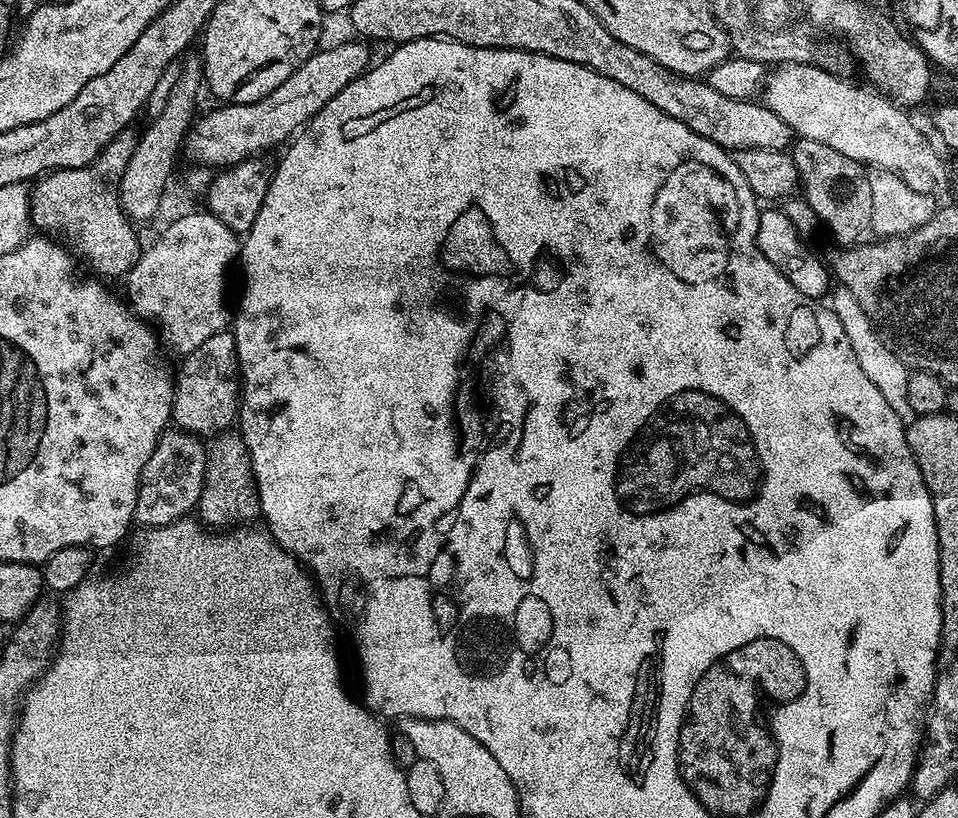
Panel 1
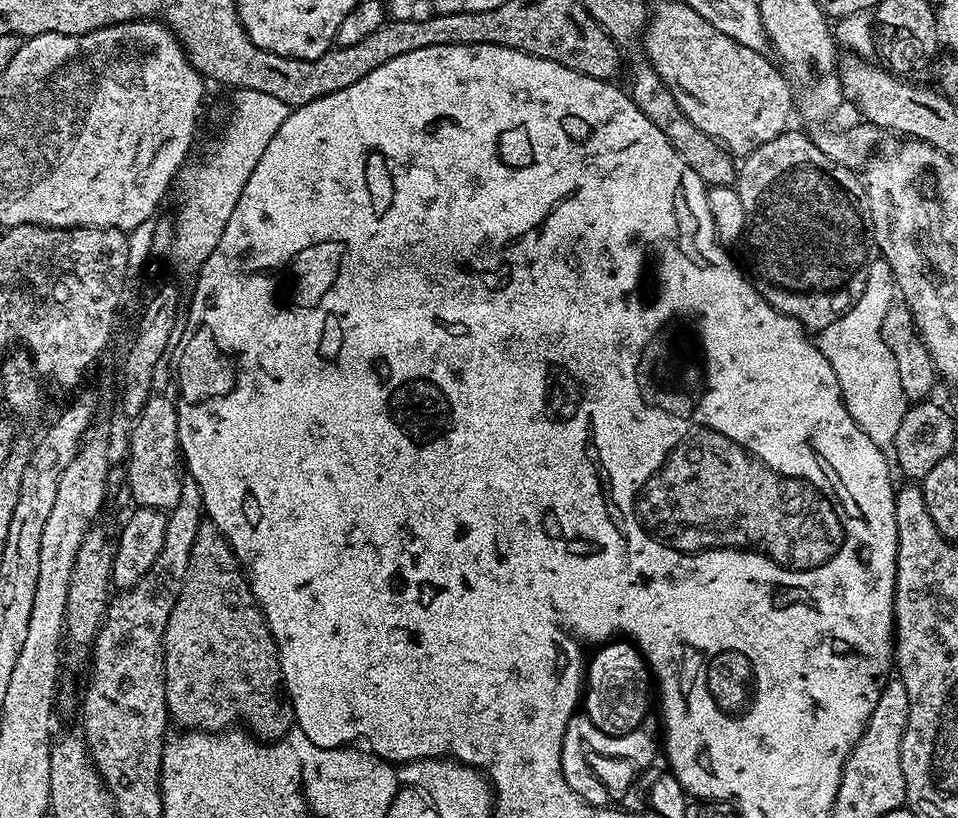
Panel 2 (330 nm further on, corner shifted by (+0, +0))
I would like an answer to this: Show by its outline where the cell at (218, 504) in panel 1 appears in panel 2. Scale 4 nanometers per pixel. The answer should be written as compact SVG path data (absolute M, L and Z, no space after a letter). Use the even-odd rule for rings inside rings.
M201 522L198 526L198 534L190 550L190 566L186 566L178 602L174 602L170 622L166 622L164 677L169 717L175 723L177 720L184 724L180 726L185 729L215 734L240 725L261 742L281 740L287 732L293 731L292 705L282 699L276 640L270 634L260 603L254 598L242 561L228 545L228 539L211 522Z

